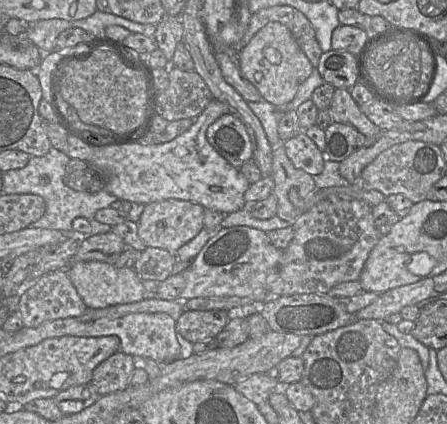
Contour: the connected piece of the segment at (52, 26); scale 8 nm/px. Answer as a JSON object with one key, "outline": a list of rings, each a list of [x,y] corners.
{"outline":[[[59,18],[28,22],[26,35],[38,47],[42,61],[54,51],[57,37],[64,30],[71,28],[71,22]]]}

